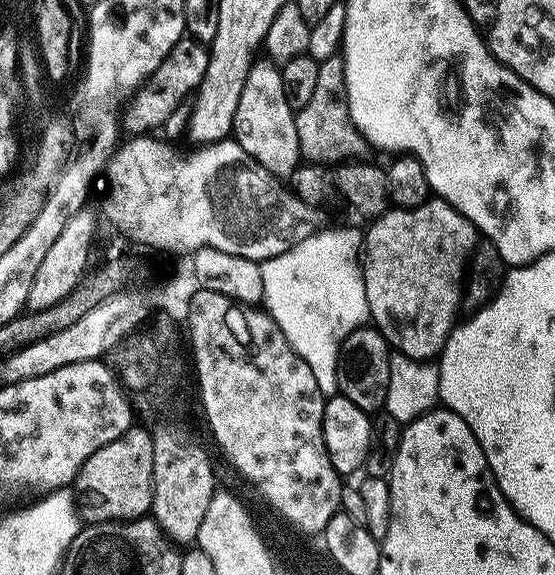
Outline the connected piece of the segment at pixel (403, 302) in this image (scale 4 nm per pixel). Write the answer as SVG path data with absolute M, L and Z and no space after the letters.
M441 199L425 201L423 205L415 209L387 208L381 217L373 218L369 222L369 225L370 230L367 228L364 233L364 240L360 250L360 260L362 262L362 278L364 279L364 295L368 299L370 321L373 328L382 332L384 339L390 344L391 350L403 353L406 357L412 357L417 361L430 361L437 358L444 346L446 346L446 341L450 337L450 331L456 324L456 318L454 316L460 313L460 306L464 296L464 278L468 273L468 262L473 257L474 250L480 240L478 230L474 228L474 224L464 214L456 211L446 201Z

